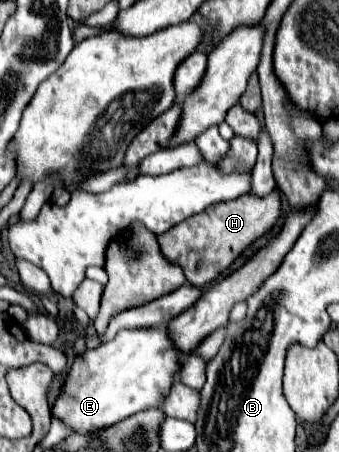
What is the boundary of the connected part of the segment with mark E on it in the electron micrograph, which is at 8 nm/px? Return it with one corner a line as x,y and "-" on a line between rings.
161,323
157,327
143,327
143,329
123,329
115,335
113,341
101,343
97,349
89,349
85,351
83,357
77,357
73,361
73,367
63,385
63,395
55,401
51,411
55,417
71,425
77,433
87,433
91,429
107,427
135,413
147,409
159,409
165,397
169,395
177,373
179,373
179,351
169,337
167,323

